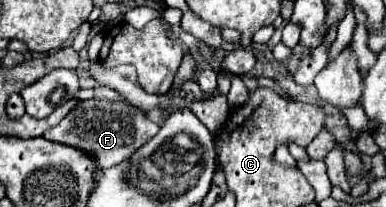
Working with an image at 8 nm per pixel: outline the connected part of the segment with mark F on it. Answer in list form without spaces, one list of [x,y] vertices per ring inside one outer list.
[[[88,99],[88,101],[78,101],[76,107],[60,121],[60,125],[46,131],[42,137],[52,143],[80,147],[84,149],[84,153],[90,153],[94,157],[98,167],[112,167],[128,159],[156,133],[158,133],[158,125],[146,119],[146,115],[140,109],[132,105],[122,105],[120,101]]]

